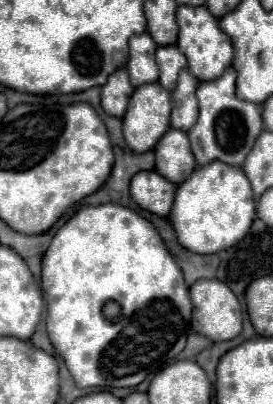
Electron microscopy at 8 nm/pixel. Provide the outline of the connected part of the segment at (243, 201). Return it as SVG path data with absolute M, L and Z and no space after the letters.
M214 160L208 166L196 168L194 174L178 186L170 222L184 248L196 254L216 254L238 244L248 234L254 214L252 186L244 170Z

